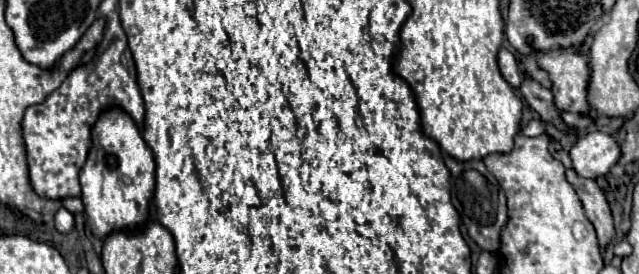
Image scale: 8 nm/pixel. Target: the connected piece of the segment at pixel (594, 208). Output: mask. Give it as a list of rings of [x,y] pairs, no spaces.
[[[566,169],[566,181],[574,187],[576,195],[580,197],[584,211],[596,229],[600,245],[606,247],[606,245],[614,243],[614,239],[616,239],[614,221],[612,221],[612,213],[610,213],[602,187],[594,179],[580,177],[574,169]]]

